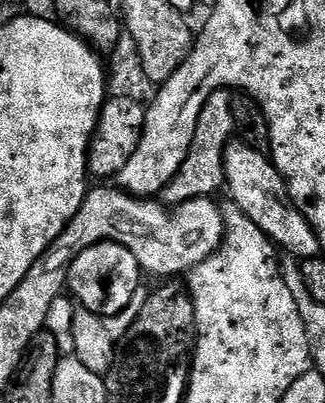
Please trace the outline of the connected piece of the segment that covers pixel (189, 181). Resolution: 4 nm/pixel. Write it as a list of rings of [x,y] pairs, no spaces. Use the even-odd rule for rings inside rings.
[[[223,88],[221,90],[214,90],[212,96],[208,96],[208,100],[204,104],[204,108],[200,112],[200,116],[196,120],[196,136],[192,136],[192,144],[188,148],[188,156],[184,156],[184,164],[180,164],[180,172],[176,172],[176,176],[172,176],[172,180],[164,189],[162,189],[160,198],[165,205],[173,208],[184,204],[188,200],[196,200],[197,198],[209,198],[211,196],[217,195],[217,190],[220,191],[225,187],[226,184],[226,145],[228,145],[231,140],[235,137],[236,131],[234,128],[234,117],[232,116],[232,104],[234,103],[231,91],[229,89]]]

